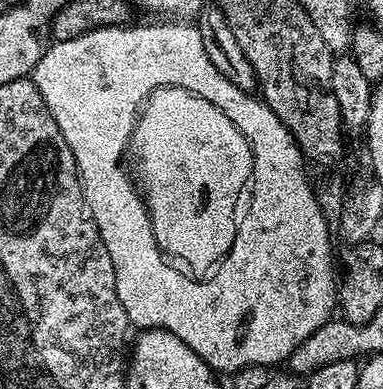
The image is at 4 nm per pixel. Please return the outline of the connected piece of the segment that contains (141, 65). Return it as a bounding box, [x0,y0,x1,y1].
[33,19,337,373]

